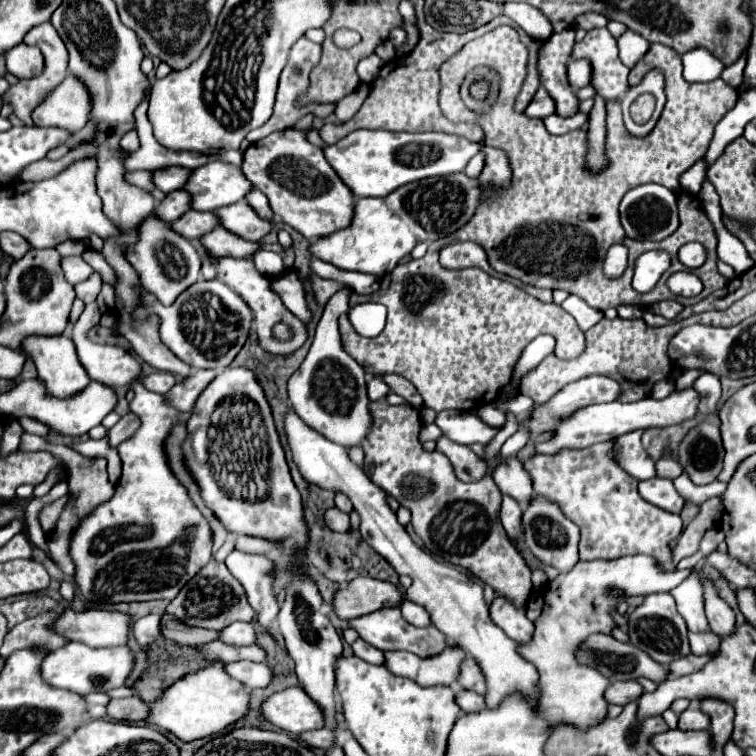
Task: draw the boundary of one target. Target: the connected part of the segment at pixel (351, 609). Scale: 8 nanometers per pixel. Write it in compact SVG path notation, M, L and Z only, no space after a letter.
M354 578L334 592L332 610L338 618L352 620L384 606L398 606L400 600L400 590L390 582L380 582L374 578Z

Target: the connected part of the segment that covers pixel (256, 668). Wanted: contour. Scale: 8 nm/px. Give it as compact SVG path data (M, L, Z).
M238 660L226 664L224 672L228 672L228 676L232 676L234 680L240 680L240 684L244 684L244 688L248 690L266 688L272 682L272 670L266 664L258 664L250 660Z

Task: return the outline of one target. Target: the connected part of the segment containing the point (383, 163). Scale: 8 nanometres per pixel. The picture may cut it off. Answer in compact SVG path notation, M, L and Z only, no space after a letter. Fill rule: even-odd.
M354 130L346 138L324 148L328 164L336 170L340 180L352 190L356 198L388 196L392 190L408 182L462 172L468 160L478 152L480 144L452 134L408 134L388 130Z

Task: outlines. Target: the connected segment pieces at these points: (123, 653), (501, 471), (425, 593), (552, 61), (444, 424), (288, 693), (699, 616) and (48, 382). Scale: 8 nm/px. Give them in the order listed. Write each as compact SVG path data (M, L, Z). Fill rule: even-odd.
M68 642L62 648L50 652L42 664L40 674L44 676L46 684L54 688L68 688L76 694L90 694L90 692L106 692L124 684L124 678L132 670L132 652L126 646L118 648L88 648L80 642Z
M504 458L500 460L500 464L494 466L492 476L504 496L514 498L522 508L526 508L528 500L532 500L534 496L534 488L528 470L524 470L522 466L524 464L516 458Z
M292 410L284 414L284 432L292 450L292 460L298 466L302 478L308 484L314 484L330 492L342 492L350 498L354 510L360 516L362 538L380 556L384 556L396 572L412 578L412 586L406 590L406 598L426 608L432 624L440 628L440 632L444 632L444 636L450 638L454 644L460 644L460 648L464 648L464 652L478 662L486 678L486 694L484 694L486 708L490 710L498 708L498 704L502 704L504 698L516 692L520 692L528 700L528 704L532 704L534 708L538 700L538 688L536 688L538 672L528 660L520 656L518 644L512 638L504 636L504 632L500 632L496 624L492 624L488 606L484 604L480 582L476 582L472 576L456 568L436 562L430 554L420 550L412 542L404 526L398 522L396 512L388 506L386 494L382 492L382 488L376 488L376 484L368 480L366 472L348 458L346 448L330 442L316 430L308 428Z
M568 28L560 34L550 36L540 48L538 72L540 86L548 90L552 100L556 100L556 112L560 116L572 116L578 112L578 98L566 80L566 62L574 46L574 30Z
M444 410L437 414L435 424L444 436L461 445L469 446L474 443L486 445L486 442L492 439L492 436L488 436L492 434L488 432L490 426L486 426L478 416L470 412Z
M290 686L266 698L260 706L260 716L290 736L324 726L320 708L300 686Z
M696 570L680 586L672 588L670 594L674 596L678 612L686 620L690 632L704 632L704 628L710 628L706 614L704 614L704 596L702 596L700 574Z
M62 334L62 336L30 336L24 340L24 352L32 356L36 370L38 370L38 378L44 382L46 390L50 396L54 398L66 398L66 396L76 396L76 392L82 392L88 384L90 384L90 376L86 374L84 366L80 364L78 356L76 356L76 348L74 342Z

